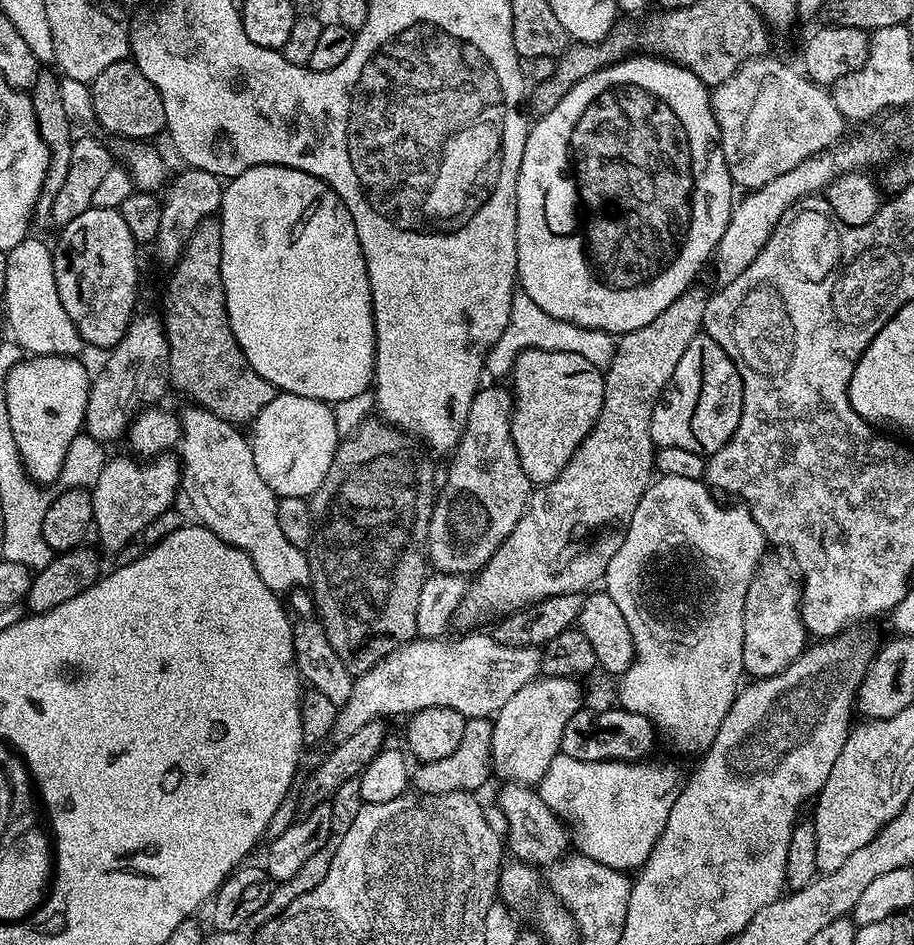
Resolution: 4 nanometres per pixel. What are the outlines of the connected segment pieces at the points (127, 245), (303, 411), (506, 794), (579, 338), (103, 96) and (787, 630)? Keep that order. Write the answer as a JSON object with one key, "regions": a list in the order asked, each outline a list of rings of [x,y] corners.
{"regions":[[[[90,207],[63,225],[59,232],[60,249],[57,247],[52,254],[58,298],[62,298],[62,306],[66,306],[66,314],[70,314],[75,322],[85,345],[111,350],[124,339],[137,311],[136,283],[140,280],[140,272],[136,269],[138,242],[126,227],[119,208]]],[[[280,392],[257,414],[251,428],[254,466],[258,466],[258,474],[262,474],[266,486],[270,486],[277,497],[311,498],[318,486],[322,486],[330,462],[334,462],[338,435],[333,409],[323,400]]],[[[526,784],[503,785],[500,792],[500,812],[504,815],[504,824],[508,827],[506,832],[506,848],[513,852],[517,861],[533,866],[552,866],[564,859],[568,848],[570,832],[563,828],[561,817],[552,811],[546,802],[542,802],[539,791]]],[[[517,290],[512,293],[510,322],[506,322],[506,330],[502,330],[498,342],[494,342],[494,346],[484,358],[485,373],[489,377],[491,375],[511,377],[512,367],[518,354],[531,348],[582,354],[582,358],[594,362],[596,368],[607,370],[612,365],[612,359],[616,353],[616,340],[609,333],[600,332],[597,328],[579,328],[576,324],[546,314],[546,310],[542,310],[542,306],[538,306],[538,302],[530,298],[530,294]]],[[[131,59],[114,62],[114,66],[106,66],[98,78],[90,85],[93,100],[95,123],[100,123],[114,135],[133,136],[137,142],[147,141],[147,136],[156,136],[166,128],[166,110],[162,102],[162,94],[138,70]]],[[[761,563],[757,567],[746,590],[742,662],[745,673],[752,678],[777,676],[778,673],[785,672],[806,651],[806,633],[804,624],[800,621],[797,581],[793,573],[788,573],[782,565],[768,563]]]]}

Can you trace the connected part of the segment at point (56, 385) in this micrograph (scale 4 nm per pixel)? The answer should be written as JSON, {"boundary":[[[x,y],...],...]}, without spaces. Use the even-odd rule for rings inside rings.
{"boundary":[[[29,355],[15,364],[6,378],[10,430],[25,469],[37,485],[59,481],[66,454],[84,428],[90,372],[88,376],[80,362],[71,356]]]}

